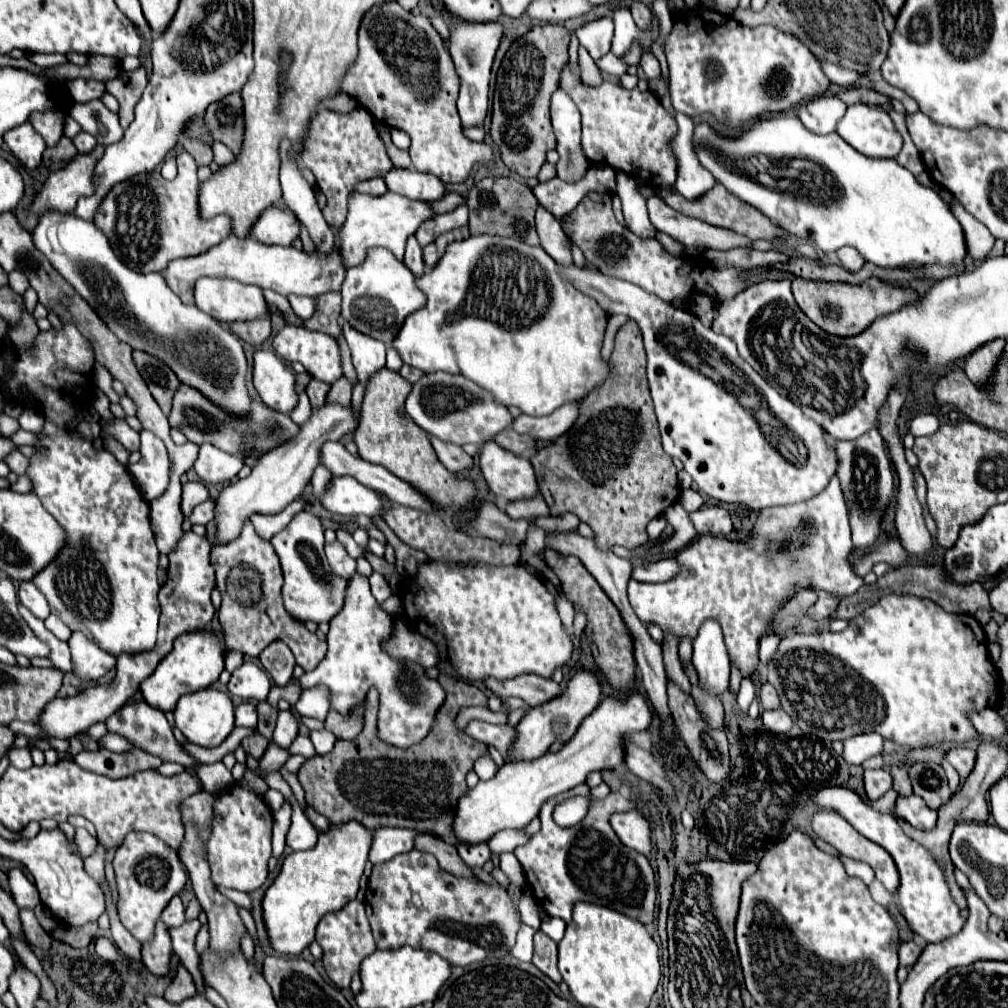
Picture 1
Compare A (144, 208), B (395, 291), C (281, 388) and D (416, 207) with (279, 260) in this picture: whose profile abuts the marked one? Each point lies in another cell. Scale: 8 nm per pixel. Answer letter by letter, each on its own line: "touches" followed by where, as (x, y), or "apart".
A: touches (197, 254)
B: touches (343, 279)
C: apart
D: touches (342, 257)

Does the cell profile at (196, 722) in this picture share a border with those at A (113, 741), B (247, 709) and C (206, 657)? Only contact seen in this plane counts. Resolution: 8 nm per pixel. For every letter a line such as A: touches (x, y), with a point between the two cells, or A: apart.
A: apart
B: touches (234, 717)
C: touches (192, 692)

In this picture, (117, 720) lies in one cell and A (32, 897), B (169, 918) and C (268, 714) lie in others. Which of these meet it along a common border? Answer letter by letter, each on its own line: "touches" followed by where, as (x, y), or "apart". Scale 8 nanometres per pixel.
A: apart
B: apart
C: apart

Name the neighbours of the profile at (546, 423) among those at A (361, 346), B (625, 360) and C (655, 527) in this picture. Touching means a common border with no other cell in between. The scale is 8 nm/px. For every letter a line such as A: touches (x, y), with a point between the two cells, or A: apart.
A: apart
B: touches (572, 426)
C: apart

